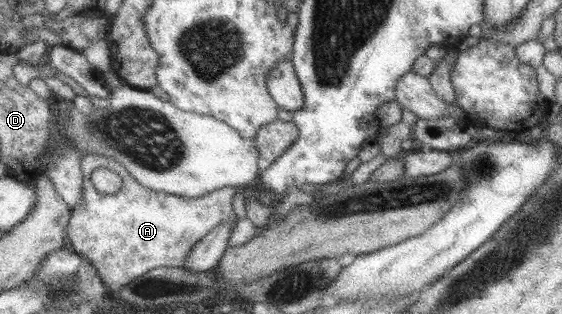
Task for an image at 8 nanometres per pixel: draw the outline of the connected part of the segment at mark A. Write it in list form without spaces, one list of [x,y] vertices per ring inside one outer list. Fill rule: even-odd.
[[[91,153],[82,158],[82,171],[84,174],[83,186],[85,190],[85,200],[83,206],[72,210],[73,216],[69,220],[68,226],[68,246],[70,249],[87,258],[99,270],[99,275],[106,286],[118,292],[118,290],[147,275],[147,272],[154,271],[158,267],[182,267],[187,264],[190,252],[201,240],[206,239],[211,232],[214,232],[221,224],[235,221],[237,214],[234,210],[234,201],[239,188],[223,188],[211,192],[210,195],[197,199],[186,198],[167,194],[167,192],[155,192],[152,188],[143,186],[126,168],[123,168],[116,158],[101,156]],[[97,168],[110,168],[123,179],[122,189],[113,195],[103,195],[93,184],[92,174]]]

